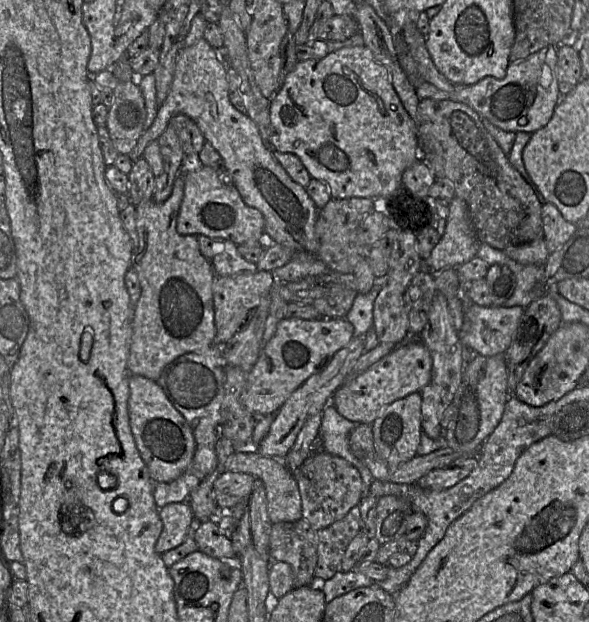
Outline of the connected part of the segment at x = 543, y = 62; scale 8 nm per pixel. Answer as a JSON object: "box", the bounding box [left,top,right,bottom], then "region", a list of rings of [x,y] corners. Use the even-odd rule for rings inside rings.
{"box":[415,46,561,134],"region":[[[549,46],[525,60],[510,63],[502,79],[486,77],[474,85],[456,86],[452,92],[441,91],[423,82],[415,89],[415,93],[419,100],[450,100],[463,103],[477,112],[482,119],[490,121],[504,131],[532,134],[549,123],[561,100],[556,65],[557,47]]]}

